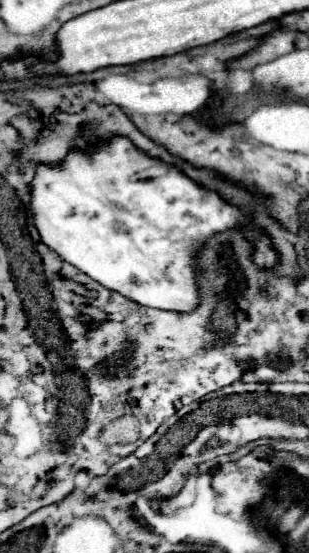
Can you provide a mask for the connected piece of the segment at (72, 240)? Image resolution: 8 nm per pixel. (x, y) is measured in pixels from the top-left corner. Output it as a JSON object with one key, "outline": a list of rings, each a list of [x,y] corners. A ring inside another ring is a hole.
{"outline":[[[113,139],[109,151],[93,151],[93,155],[77,155],[77,151],[73,151],[73,155],[65,157],[61,167],[39,165],[31,183],[31,211],[41,241],[47,247],[103,287],[109,287],[145,307],[167,311],[191,311],[197,307],[199,295],[193,261],[197,247],[201,247],[211,233],[241,225],[255,247],[255,263],[259,267],[273,267],[279,259],[271,241],[261,235],[261,231],[237,207],[225,203],[217,193],[201,189],[179,169],[157,163],[157,159],[145,159],[141,151],[133,151],[129,139]],[[141,169],[151,169],[153,177],[137,175]]]}

